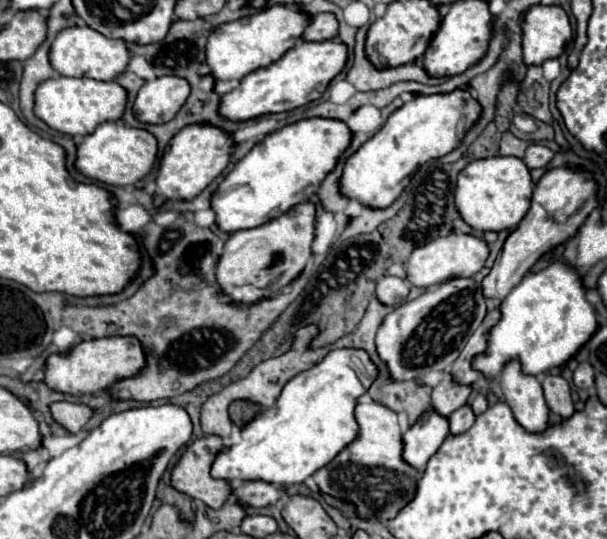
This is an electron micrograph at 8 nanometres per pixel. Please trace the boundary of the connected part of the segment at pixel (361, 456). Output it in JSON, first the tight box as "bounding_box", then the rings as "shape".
{"bounding_box":[313,401,419,523],"shape":[[[365,401],[355,405],[355,421],[359,425],[357,439],[339,451],[333,461],[313,473],[313,479],[321,493],[355,503],[361,519],[371,519],[375,515],[385,523],[397,515],[397,509],[413,499],[413,485],[419,473],[401,461],[401,433],[395,411],[381,403]]]}

